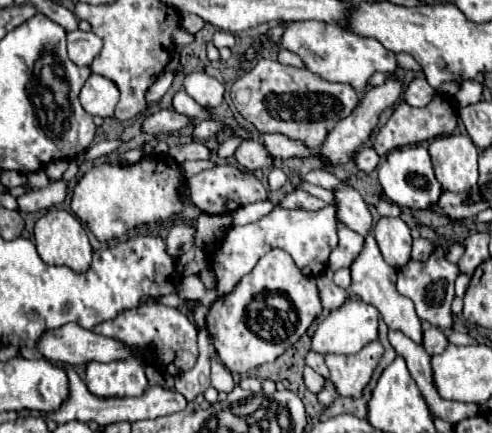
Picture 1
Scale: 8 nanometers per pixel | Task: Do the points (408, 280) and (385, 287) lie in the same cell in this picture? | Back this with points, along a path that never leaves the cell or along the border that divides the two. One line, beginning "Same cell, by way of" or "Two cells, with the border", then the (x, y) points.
Two cells, with the border (398, 270), (396, 280), (397, 291), (403, 297), (411, 299), (414, 303), (417, 317), (424, 324)

